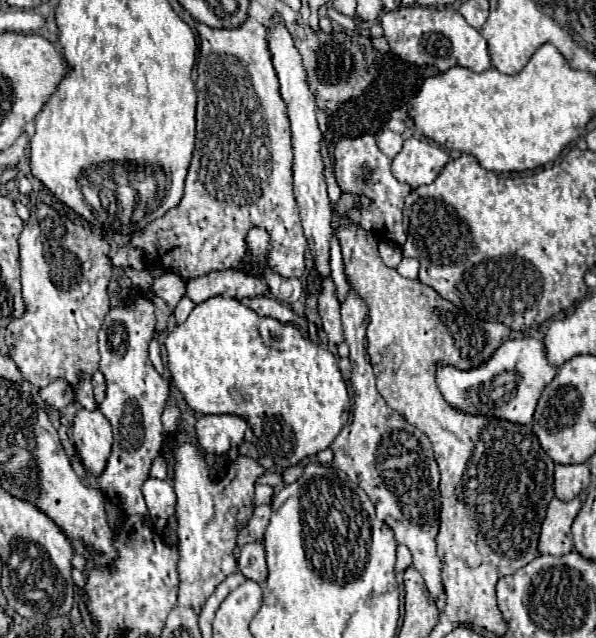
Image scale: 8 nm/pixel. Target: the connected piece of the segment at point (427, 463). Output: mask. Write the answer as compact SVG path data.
M350 290L342 306L342 326L346 344L350 346L352 364L352 388L354 388L354 412L350 424L342 428L336 440L330 444L334 452L332 468L342 470L356 482L370 498L376 508L376 516L390 526L398 544L410 548L414 556L414 568L426 580L430 594L440 602L444 592L440 568L442 562L436 556L436 534L440 514L440 492L438 492L438 466L434 460L432 444L428 436L406 422L406 418L392 410L376 390L376 376L370 362L366 360L366 324L368 308L364 300Z

